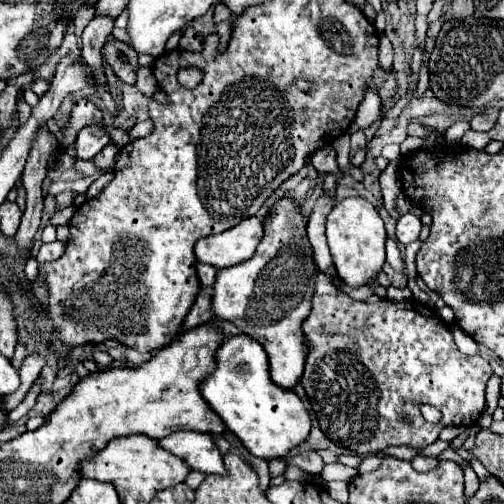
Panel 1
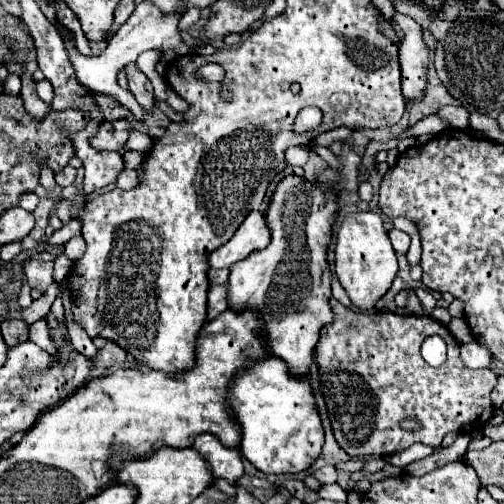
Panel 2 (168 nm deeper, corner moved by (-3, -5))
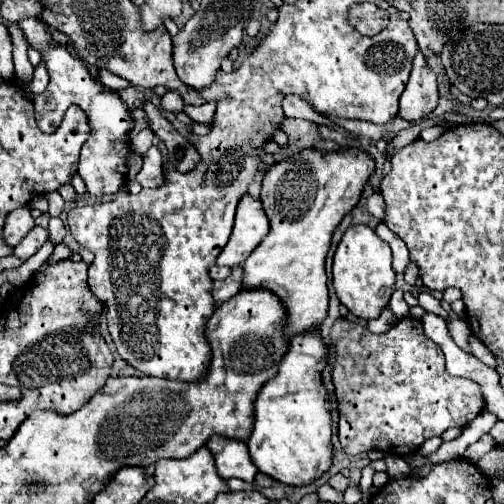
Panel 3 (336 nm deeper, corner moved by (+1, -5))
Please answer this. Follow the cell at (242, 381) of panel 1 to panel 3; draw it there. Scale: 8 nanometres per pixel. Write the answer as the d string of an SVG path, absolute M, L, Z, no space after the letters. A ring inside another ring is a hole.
M320 330L292 338L278 376L266 382L254 402L254 430L248 438L250 458L262 474L290 486L306 486L332 466L332 416L328 390L322 382L326 344Z

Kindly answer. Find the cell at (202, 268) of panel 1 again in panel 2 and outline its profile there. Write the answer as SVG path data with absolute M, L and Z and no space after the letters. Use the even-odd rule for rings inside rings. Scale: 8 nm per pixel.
M210 268L208 270L208 280L210 280L210 284L226 284L228 282L228 274L230 274L228 268L222 268L222 270Z

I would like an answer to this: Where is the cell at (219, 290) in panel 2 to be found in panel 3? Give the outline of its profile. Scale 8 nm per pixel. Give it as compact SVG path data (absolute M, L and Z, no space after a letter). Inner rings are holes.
M234 266L232 268L232 274L226 278L226 280L220 280L220 282L214 282L214 300L216 300L216 306L220 306L222 302L226 302L230 296L238 294L240 292L240 278L242 278L242 266Z

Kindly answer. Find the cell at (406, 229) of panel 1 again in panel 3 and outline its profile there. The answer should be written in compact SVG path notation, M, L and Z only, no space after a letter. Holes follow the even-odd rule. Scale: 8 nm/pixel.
M378 224L376 226L376 234L392 248L392 254L394 254L394 272L404 272L406 270L406 266L408 266L408 248L406 248L406 244L392 232L392 230L388 230L388 226L386 224Z

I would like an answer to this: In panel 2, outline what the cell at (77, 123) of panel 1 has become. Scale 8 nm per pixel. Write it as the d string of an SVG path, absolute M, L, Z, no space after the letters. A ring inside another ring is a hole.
M96 94L94 96L94 102L98 106L98 110L102 112L104 120L118 120L118 118L124 118L126 114L126 108L122 108L122 104L118 104L114 98L110 96L104 96L104 94Z

